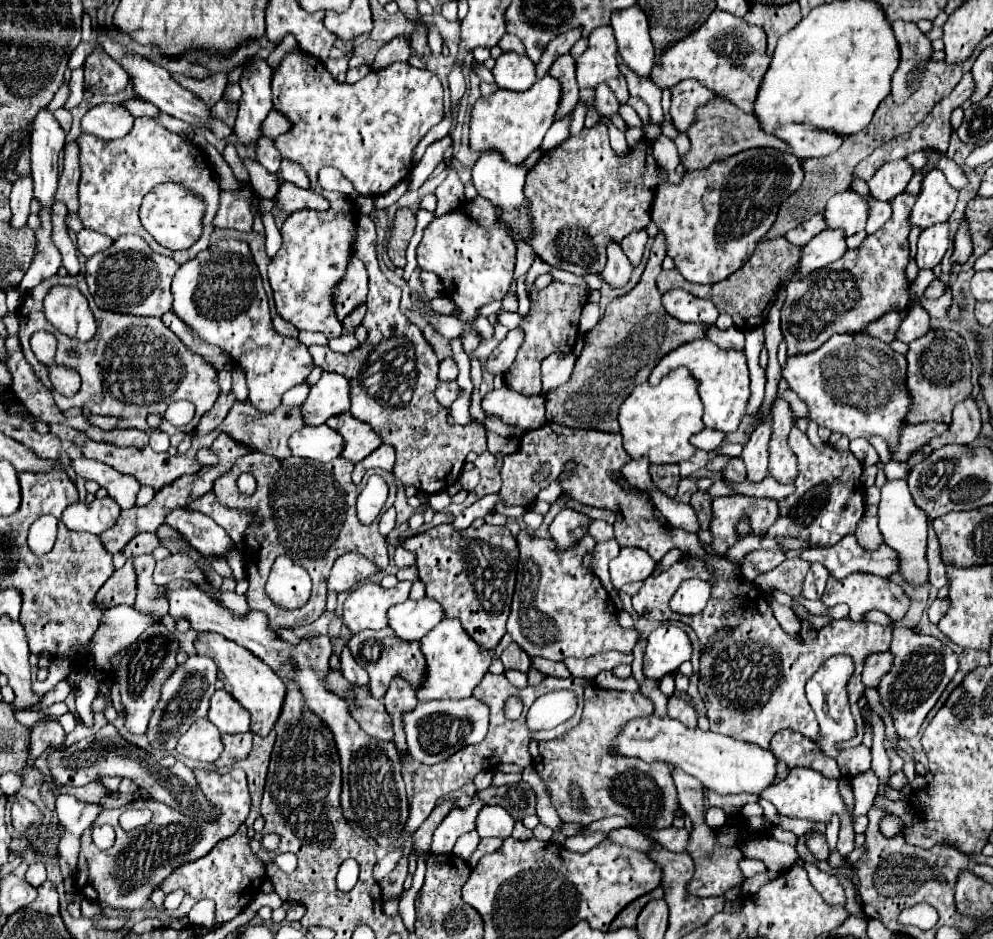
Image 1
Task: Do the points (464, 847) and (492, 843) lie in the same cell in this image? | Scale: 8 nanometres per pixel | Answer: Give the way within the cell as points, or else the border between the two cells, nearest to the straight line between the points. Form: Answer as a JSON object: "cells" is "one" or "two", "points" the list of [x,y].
{"cells":"two","points":[[467,861],[471,857],[471,854],[475,852],[477,846],[479,846],[481,838]]}

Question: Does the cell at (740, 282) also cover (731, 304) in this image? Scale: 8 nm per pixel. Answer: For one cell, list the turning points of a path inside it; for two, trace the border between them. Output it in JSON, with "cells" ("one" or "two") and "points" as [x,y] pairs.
{"cells":"one","points":[[733,293]]}

